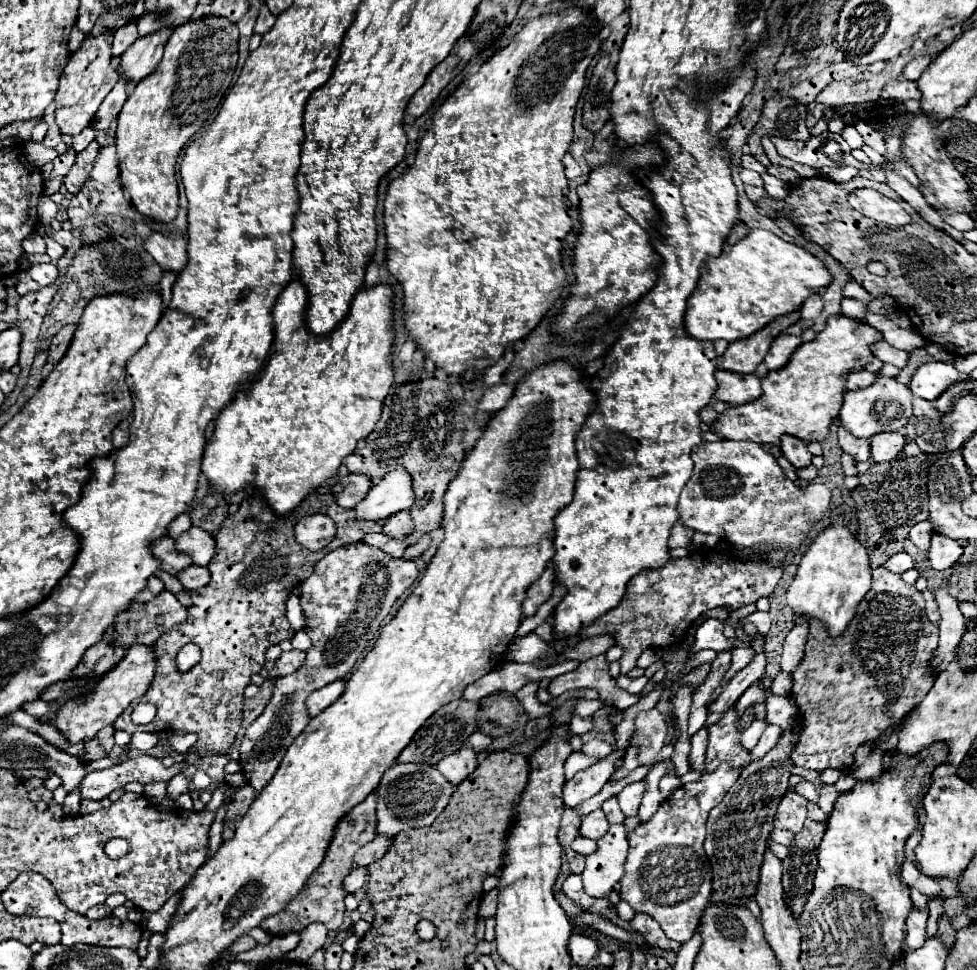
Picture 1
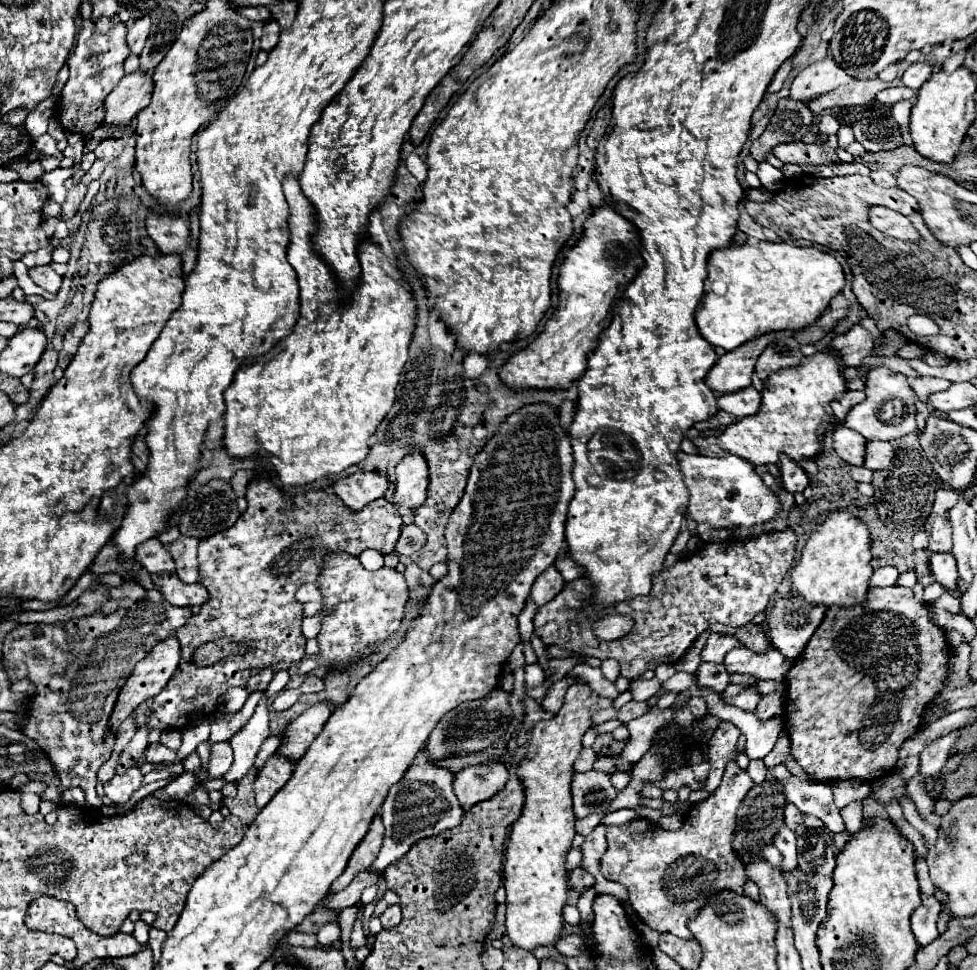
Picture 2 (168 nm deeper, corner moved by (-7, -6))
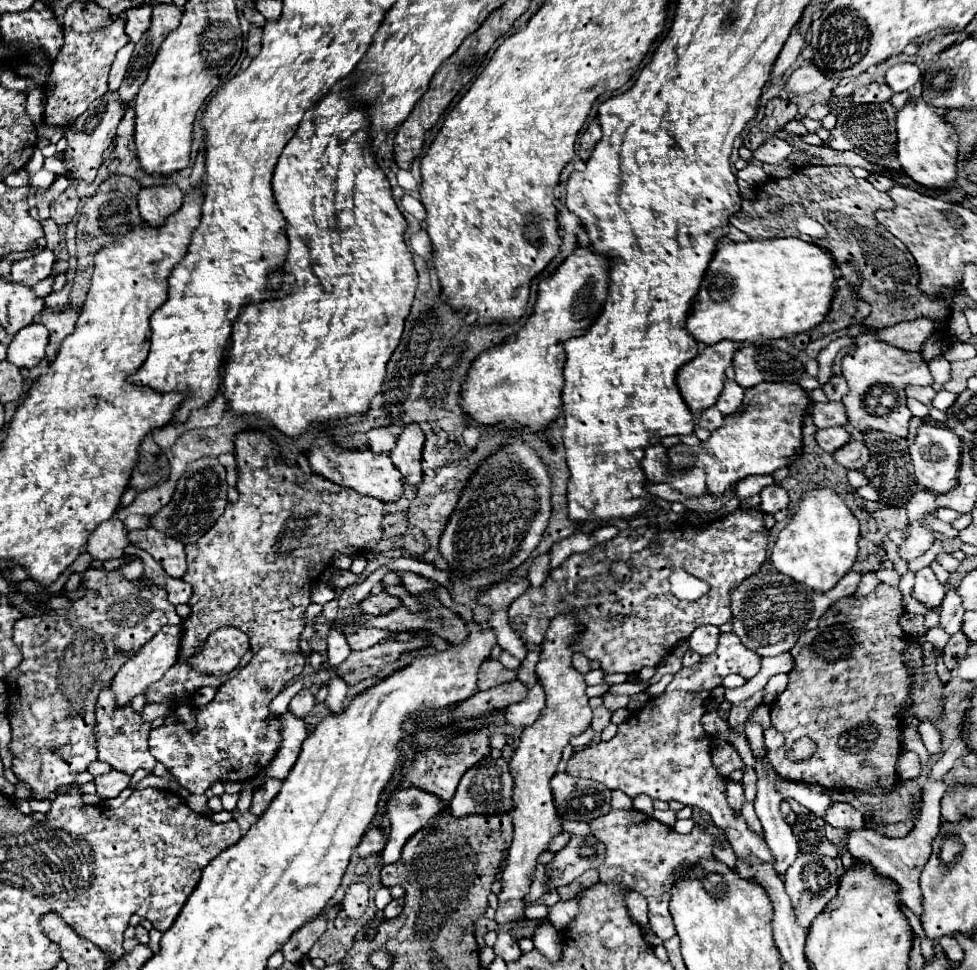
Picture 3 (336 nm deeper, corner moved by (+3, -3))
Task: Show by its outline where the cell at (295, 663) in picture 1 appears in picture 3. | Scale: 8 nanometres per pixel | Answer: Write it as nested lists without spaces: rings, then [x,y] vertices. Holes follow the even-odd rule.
[[[305,687],[305,689],[301,689],[301,691],[291,699],[289,711],[291,711],[293,715],[297,715],[297,717],[305,717],[305,715],[311,711],[313,705],[315,705],[315,695],[313,695],[313,691],[311,691],[309,687]]]

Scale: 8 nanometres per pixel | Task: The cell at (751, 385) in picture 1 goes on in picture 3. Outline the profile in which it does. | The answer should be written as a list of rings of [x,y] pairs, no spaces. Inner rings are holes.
[[[727,381],[723,387],[723,393],[717,399],[717,409],[723,415],[731,415],[741,407],[743,397],[745,397],[745,389],[741,385],[737,385],[735,381]]]

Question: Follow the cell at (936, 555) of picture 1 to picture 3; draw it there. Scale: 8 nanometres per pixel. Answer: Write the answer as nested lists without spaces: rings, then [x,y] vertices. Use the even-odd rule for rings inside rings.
[[[923,567],[915,573],[917,581],[913,587],[913,595],[929,607],[937,607],[945,597],[945,585],[941,585],[931,567]]]

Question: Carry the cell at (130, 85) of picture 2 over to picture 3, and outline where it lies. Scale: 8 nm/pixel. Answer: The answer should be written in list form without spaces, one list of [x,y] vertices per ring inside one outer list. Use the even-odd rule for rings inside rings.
[[[103,95],[101,99],[95,99],[87,111],[65,129],[65,137],[67,137],[67,149],[65,149],[65,167],[71,171],[71,175],[75,179],[87,181],[91,183],[95,179],[95,173],[103,161],[103,153],[109,149],[109,145],[115,139],[115,131],[119,121],[123,119],[125,111],[127,111],[127,103],[121,103],[121,99],[117,99],[117,95]]]

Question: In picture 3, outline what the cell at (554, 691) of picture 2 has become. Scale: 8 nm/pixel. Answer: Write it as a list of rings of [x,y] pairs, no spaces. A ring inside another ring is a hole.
[[[535,683],[535,687],[529,689],[529,693],[527,693],[527,697],[523,701],[513,703],[505,711],[505,717],[513,727],[523,729],[523,727],[535,723],[535,719],[539,717],[543,707],[545,707],[545,689],[539,683]]]

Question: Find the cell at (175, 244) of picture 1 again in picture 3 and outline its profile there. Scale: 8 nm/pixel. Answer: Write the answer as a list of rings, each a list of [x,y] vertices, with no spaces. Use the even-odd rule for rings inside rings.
[[[151,187],[141,189],[137,209],[143,221],[151,227],[159,227],[165,223],[169,215],[173,215],[183,203],[183,191],[179,187]]]

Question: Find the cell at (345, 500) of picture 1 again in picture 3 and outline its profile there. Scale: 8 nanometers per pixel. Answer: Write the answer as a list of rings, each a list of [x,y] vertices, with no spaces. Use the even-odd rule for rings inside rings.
[[[317,437],[311,443],[307,459],[317,475],[321,475],[321,477],[325,477],[341,487],[355,489],[359,495],[371,495],[371,497],[377,497],[381,501],[395,501],[403,493],[403,483],[401,483],[403,477],[395,469],[395,465],[391,463],[389,455],[375,455],[369,449],[353,449],[353,451],[333,449],[329,439]]]

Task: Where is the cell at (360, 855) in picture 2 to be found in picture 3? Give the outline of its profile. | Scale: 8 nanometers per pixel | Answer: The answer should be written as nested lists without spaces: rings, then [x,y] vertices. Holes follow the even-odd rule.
[[[371,827],[371,829],[367,829],[367,833],[361,839],[361,843],[357,847],[357,855],[359,857],[375,855],[375,853],[379,853],[385,847],[385,841],[387,841],[385,831],[379,829],[379,827]]]

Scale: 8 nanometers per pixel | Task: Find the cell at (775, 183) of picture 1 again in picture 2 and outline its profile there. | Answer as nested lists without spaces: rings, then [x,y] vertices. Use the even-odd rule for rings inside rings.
[[[761,162],[761,164],[759,164],[757,176],[759,176],[761,184],[763,184],[769,192],[775,192],[775,190],[779,190],[779,188],[783,186],[783,174],[781,174],[777,168],[773,168],[771,164],[767,164],[767,162]]]

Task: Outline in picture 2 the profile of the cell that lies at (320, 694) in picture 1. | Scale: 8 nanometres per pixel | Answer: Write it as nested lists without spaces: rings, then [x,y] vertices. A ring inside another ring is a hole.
[[[321,702],[307,708],[299,718],[295,718],[285,730],[285,738],[281,742],[283,746],[279,746],[283,758],[287,758],[289,762],[297,762],[307,752],[311,742],[319,736],[329,716],[331,708]]]

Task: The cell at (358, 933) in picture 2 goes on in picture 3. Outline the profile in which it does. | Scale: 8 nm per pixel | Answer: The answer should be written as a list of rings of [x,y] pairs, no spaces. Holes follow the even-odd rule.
[[[353,883],[347,889],[347,893],[345,893],[343,901],[341,901],[341,907],[343,907],[343,911],[347,913],[347,917],[351,921],[357,921],[365,913],[367,899],[369,899],[369,887],[363,885],[363,883]]]

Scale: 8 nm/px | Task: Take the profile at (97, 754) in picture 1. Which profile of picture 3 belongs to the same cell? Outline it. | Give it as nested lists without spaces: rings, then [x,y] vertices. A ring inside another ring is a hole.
[[[87,569],[83,579],[87,591],[81,599],[73,601],[71,609],[61,609],[47,617],[21,617],[15,623],[13,641],[21,649],[23,661],[7,677],[7,715],[11,723],[9,747],[15,753],[13,773],[19,777],[21,783],[25,783],[33,791],[35,799],[47,799],[59,787],[75,783],[77,775],[97,759],[97,695],[111,685],[121,665],[161,627],[181,623],[181,617],[175,613],[175,607],[167,601],[165,589],[141,589],[137,581],[127,581],[119,571],[105,569]],[[73,639],[75,649],[71,647],[71,657],[67,659],[67,667],[63,667],[63,653],[73,643]]]

